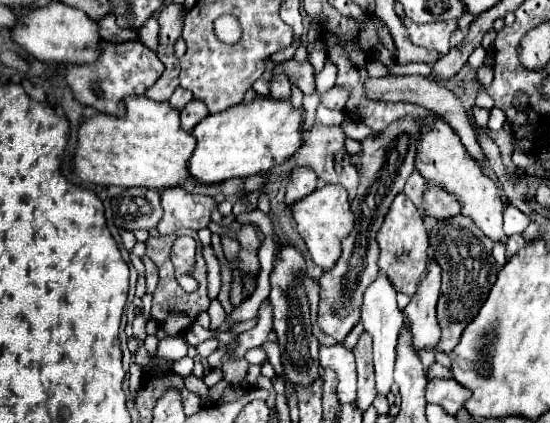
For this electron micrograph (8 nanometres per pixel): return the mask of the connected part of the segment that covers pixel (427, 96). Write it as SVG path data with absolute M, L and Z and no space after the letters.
M386 75L386 77L368 77L364 81L364 91L366 91L366 97L368 99L376 99L376 101L386 101L386 103L396 103L396 101L406 101L406 103L414 103L414 105L420 105L420 107L426 107L430 109L432 113L436 113L438 117L442 117L450 127L454 127L454 131L458 133L458 137L462 139L462 145L466 147L466 151L482 161L482 147L476 139L476 133L474 133L474 127L466 115L466 109L462 105L462 101L452 93L448 91L446 87L442 87L440 81L436 79L430 79L430 77L420 77L420 75L404 75L404 77L394 77L394 75Z

